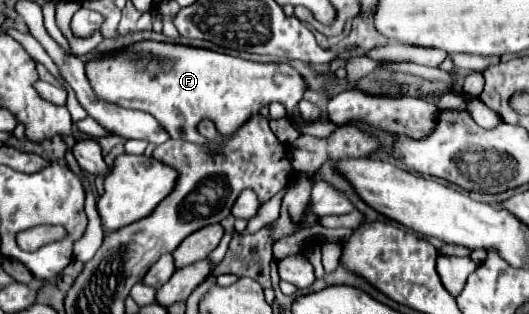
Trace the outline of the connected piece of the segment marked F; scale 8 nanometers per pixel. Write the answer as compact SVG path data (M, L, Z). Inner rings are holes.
M142 41L112 57L100 57L86 65L86 75L100 99L146 111L156 117L172 139L198 145L206 143L196 129L202 119L210 119L222 135L230 135L266 103L282 101L290 113L306 91L304 79L290 65L254 63L208 49L156 41Z

